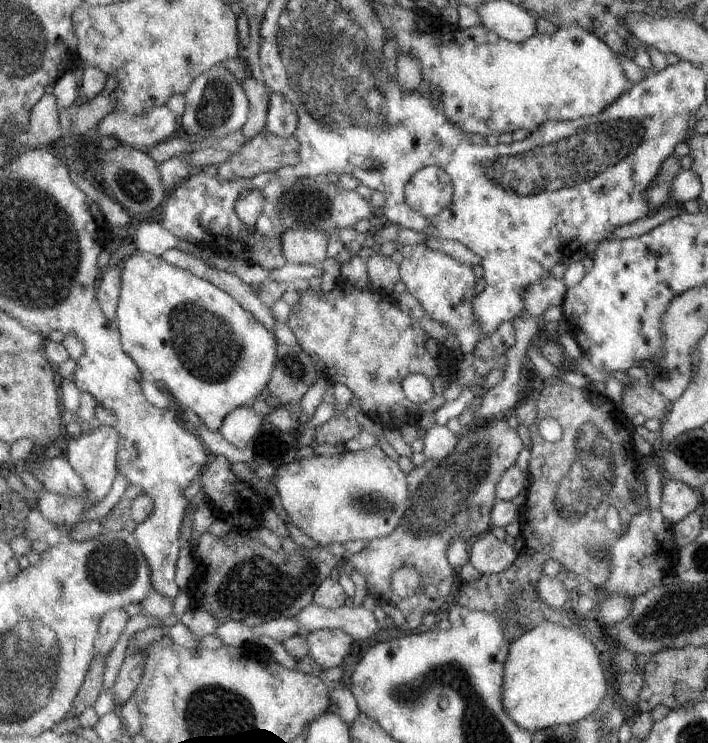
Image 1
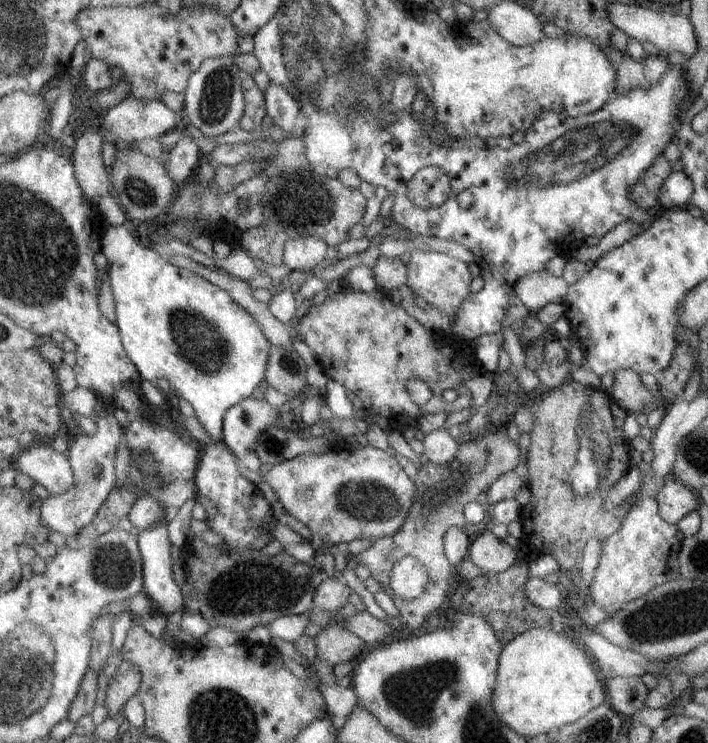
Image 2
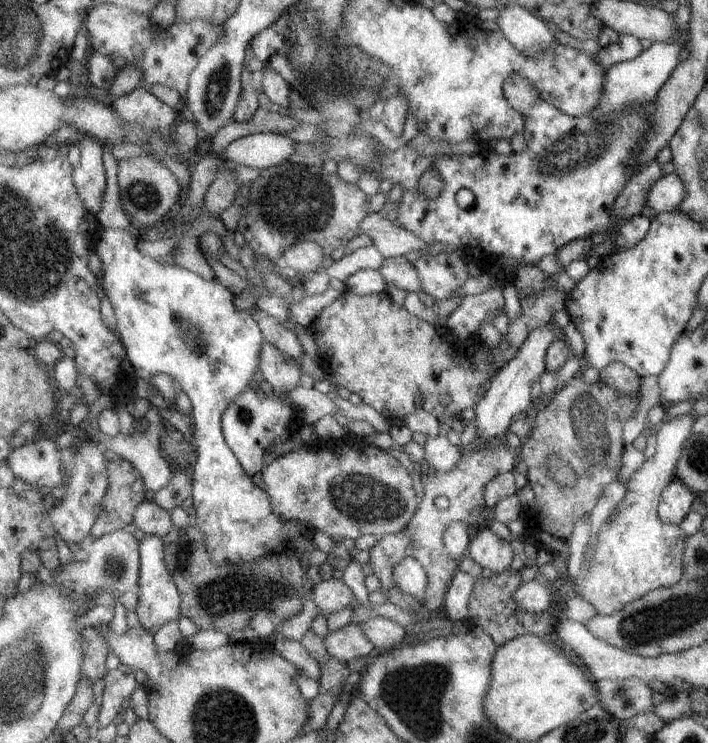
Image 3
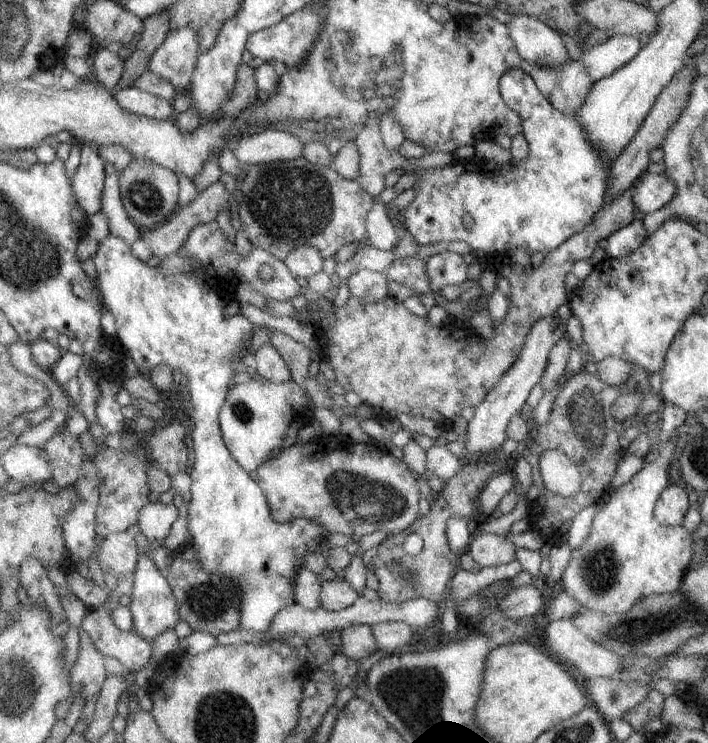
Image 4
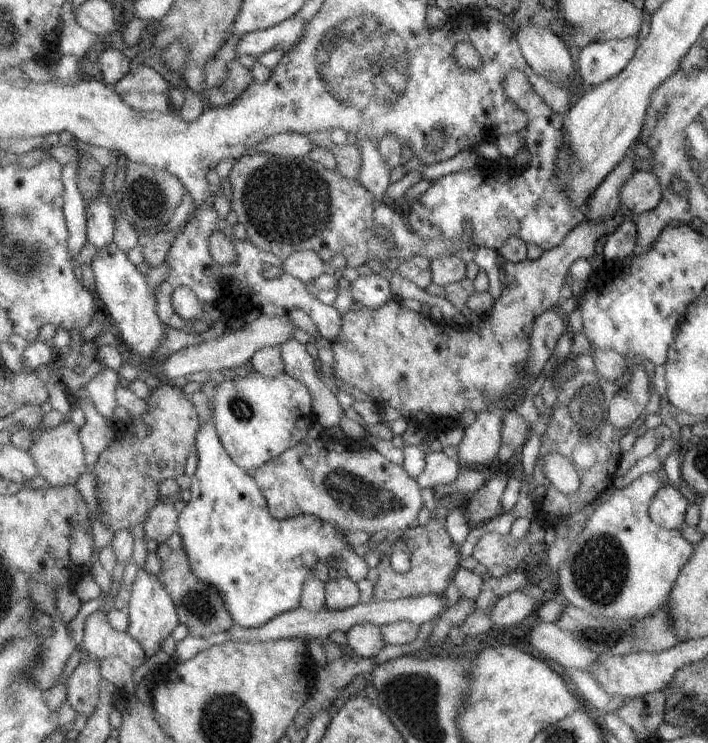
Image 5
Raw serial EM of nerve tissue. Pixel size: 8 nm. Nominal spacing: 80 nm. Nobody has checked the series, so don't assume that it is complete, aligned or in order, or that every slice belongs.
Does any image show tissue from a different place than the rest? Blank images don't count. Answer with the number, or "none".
none

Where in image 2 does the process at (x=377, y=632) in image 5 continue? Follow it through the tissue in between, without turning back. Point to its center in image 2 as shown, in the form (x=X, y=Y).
(x=337, y=646)

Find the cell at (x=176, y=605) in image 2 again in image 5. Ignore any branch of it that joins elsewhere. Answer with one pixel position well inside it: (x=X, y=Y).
(x=154, y=615)

